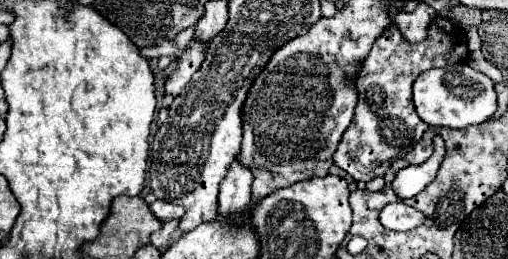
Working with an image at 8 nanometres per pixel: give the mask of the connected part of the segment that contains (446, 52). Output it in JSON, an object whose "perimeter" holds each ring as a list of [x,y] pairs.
{"perimeter":[[[436,17],[430,25],[428,25],[428,37],[422,43],[408,43],[402,33],[398,31],[396,25],[390,25],[376,41],[372,51],[368,53],[368,57],[362,63],[362,69],[358,73],[356,79],[356,91],[358,91],[358,105],[356,105],[356,113],[354,119],[350,123],[350,127],[346,129],[338,151],[334,153],[334,165],[344,169],[354,181],[370,181],[374,177],[384,177],[386,169],[392,165],[394,159],[404,157],[406,153],[410,153],[414,149],[414,145],[422,139],[424,131],[428,129],[428,125],[418,117],[418,113],[414,111],[414,103],[412,103],[412,83],[416,81],[416,77],[432,67],[448,67],[452,63],[464,63],[468,57],[468,41],[466,41],[466,33],[460,25],[456,25],[452,19],[448,17]]]}

